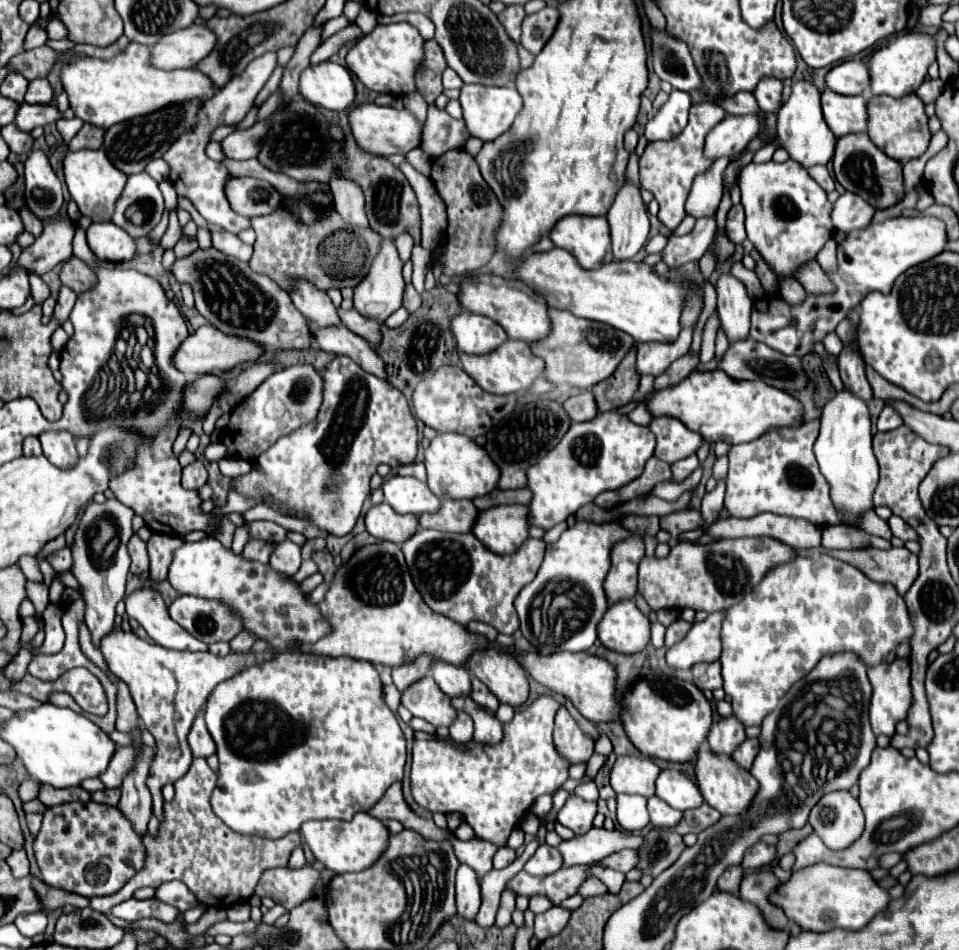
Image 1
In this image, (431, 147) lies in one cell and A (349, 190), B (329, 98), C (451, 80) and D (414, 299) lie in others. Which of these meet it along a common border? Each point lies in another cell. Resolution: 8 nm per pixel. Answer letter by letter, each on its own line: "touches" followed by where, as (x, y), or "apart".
A: apart
B: apart
C: apart
D: apart

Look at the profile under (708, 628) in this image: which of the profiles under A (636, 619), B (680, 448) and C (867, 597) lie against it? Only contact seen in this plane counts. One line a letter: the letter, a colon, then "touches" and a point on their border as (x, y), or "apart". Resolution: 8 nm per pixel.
A: apart
B: apart
C: touches (719, 636)

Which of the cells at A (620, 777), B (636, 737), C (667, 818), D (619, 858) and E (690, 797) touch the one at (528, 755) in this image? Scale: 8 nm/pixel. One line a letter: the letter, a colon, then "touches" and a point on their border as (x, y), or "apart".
A: apart
B: apart
C: apart
D: apart
E: apart

